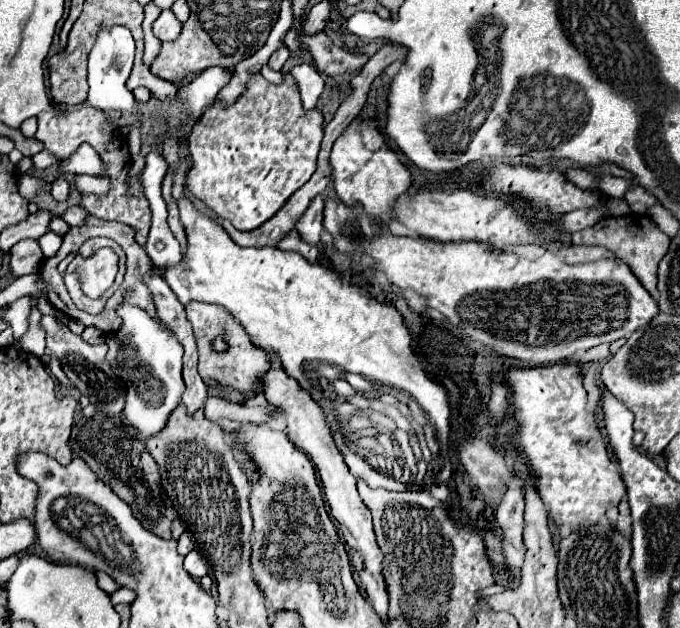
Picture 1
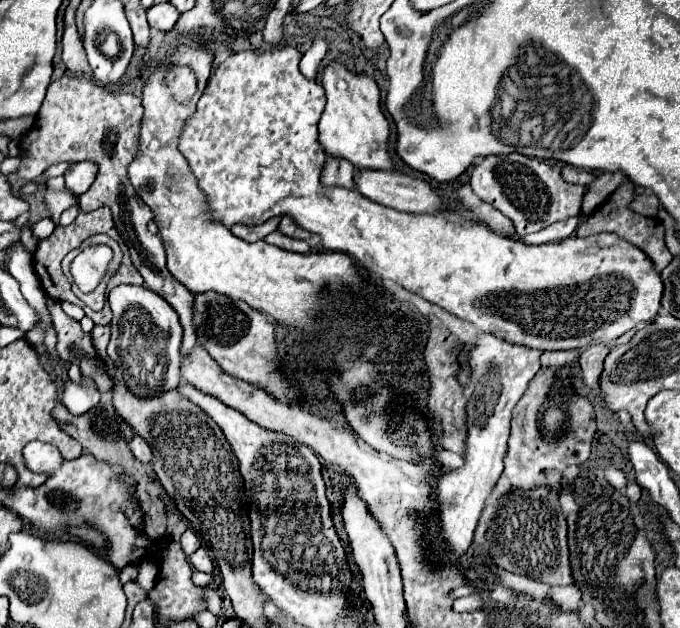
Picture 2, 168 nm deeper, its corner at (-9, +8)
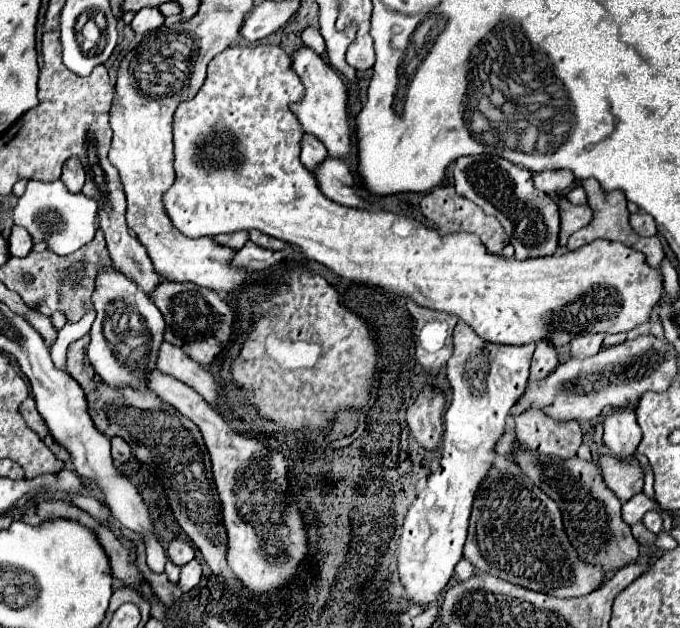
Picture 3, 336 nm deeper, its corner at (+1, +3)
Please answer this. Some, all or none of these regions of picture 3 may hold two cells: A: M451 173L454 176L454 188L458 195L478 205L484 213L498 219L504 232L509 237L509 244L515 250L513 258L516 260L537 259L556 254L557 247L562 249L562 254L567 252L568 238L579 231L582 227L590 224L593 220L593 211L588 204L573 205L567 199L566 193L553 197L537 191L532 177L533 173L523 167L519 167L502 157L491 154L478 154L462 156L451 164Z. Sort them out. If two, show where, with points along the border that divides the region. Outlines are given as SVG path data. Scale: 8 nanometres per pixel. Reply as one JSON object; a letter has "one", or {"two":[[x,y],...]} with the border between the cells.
{"A":{"two":[[556,197],[556,208],[560,223],[558,232],[559,245]]}}

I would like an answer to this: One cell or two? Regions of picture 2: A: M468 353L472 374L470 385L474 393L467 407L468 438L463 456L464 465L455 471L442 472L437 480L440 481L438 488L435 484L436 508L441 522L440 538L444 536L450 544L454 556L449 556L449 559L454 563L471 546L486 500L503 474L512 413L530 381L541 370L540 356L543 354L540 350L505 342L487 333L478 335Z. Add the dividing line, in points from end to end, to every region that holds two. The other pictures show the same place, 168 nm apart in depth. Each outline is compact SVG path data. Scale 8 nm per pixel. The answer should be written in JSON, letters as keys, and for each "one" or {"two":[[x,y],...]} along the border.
{"A":"one"}

